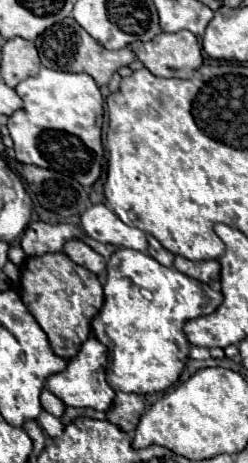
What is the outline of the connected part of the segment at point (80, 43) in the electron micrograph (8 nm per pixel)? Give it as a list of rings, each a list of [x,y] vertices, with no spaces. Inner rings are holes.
[[[66,17],[58,23],[54,23],[52,27],[48,27],[36,41],[38,53],[40,53],[40,61],[44,67],[48,69],[60,69],[60,71],[70,71],[70,73],[88,73],[94,77],[94,81],[98,85],[108,85],[112,75],[122,67],[122,65],[130,65],[136,55],[132,49],[118,49],[118,51],[110,51],[106,47],[102,47],[94,37],[90,37],[86,31],[82,31],[82,27],[78,27],[78,23],[72,17]]]

